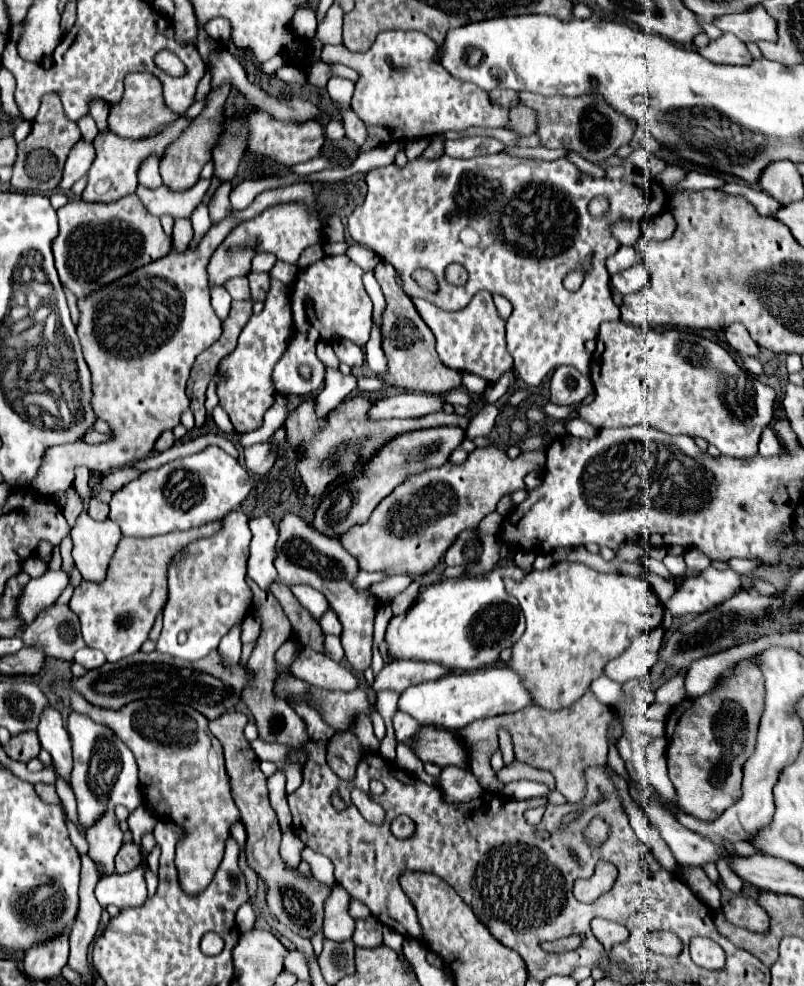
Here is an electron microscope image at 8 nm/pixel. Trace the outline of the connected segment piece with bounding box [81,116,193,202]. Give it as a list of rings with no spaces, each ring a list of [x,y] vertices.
[[[179,116],[171,126],[167,126],[161,134],[147,138],[147,140],[125,140],[125,138],[119,138],[111,132],[99,132],[97,138],[93,140],[95,142],[95,150],[97,150],[97,158],[89,170],[89,182],[87,182],[87,188],[83,192],[83,200],[87,202],[115,202],[127,194],[135,194],[137,190],[137,174],[139,174],[139,168],[141,164],[149,158],[149,156],[155,156],[161,160],[161,156],[165,156],[165,148],[169,148],[169,144],[173,140],[177,140],[177,136],[181,136],[181,132],[185,130],[185,124],[191,124],[193,120],[191,118],[185,118],[185,116]]]

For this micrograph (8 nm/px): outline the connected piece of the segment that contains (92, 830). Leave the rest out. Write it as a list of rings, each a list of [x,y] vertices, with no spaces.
[[[114,810],[106,811],[105,816],[101,816],[101,820],[87,830],[87,842],[89,856],[95,862],[101,862],[107,874],[113,874],[113,858],[123,844],[123,832]]]

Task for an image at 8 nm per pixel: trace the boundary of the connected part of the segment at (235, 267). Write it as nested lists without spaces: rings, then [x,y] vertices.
[[[323,190],[321,196],[317,198],[317,208],[313,214],[307,212],[307,208],[303,204],[279,204],[273,208],[267,208],[263,214],[259,214],[253,220],[245,220],[239,226],[233,228],[233,232],[229,232],[229,236],[219,244],[219,248],[213,252],[211,262],[209,262],[209,286],[213,284],[225,284],[225,280],[233,278],[233,276],[247,276],[251,270],[251,258],[265,250],[275,254],[279,260],[295,264],[299,254],[315,244],[321,242],[321,224],[319,224],[319,206],[321,204],[329,204],[329,206],[343,206],[345,200],[329,190]]]

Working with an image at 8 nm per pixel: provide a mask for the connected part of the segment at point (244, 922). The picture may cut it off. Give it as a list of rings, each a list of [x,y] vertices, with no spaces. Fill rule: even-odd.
[[[245,902],[243,906],[237,910],[237,926],[239,926],[241,932],[245,932],[243,926],[253,928],[253,922],[255,922],[255,912],[253,912],[253,908],[251,908],[251,903]],[[245,912],[249,912],[249,914],[245,914]]]

